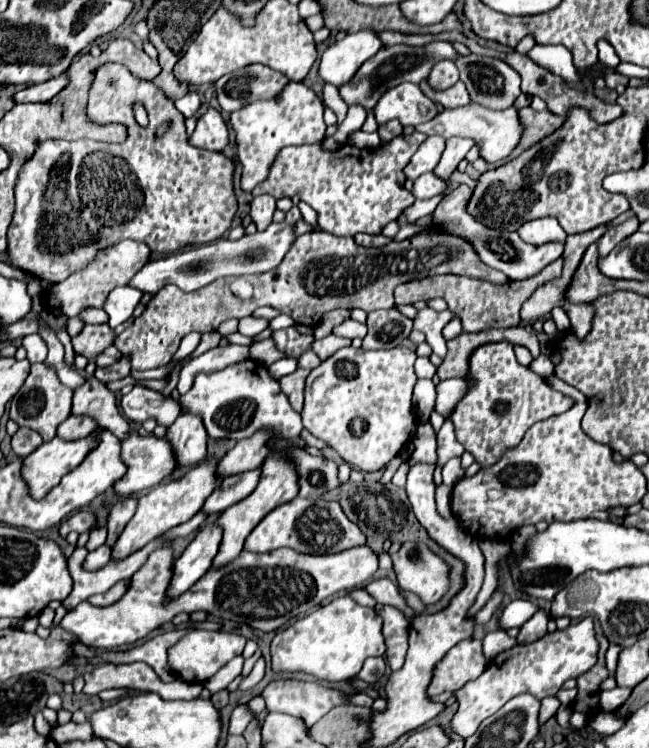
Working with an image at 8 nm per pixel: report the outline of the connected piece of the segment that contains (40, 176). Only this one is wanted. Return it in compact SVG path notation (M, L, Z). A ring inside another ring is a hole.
M104 64L94 78L92 90L90 90L90 100L86 106L86 114L92 122L96 124L124 124L126 132L128 132L128 140L124 144L110 144L110 142L90 142L90 140L80 140L80 142L66 142L66 140L46 140L38 146L38 150L34 152L34 156L24 164L24 168L20 170L18 176L18 184L16 184L16 214L14 220L10 224L8 230L8 256L12 266L30 272L34 276L38 276L40 280L48 280L48 282L60 282L66 280L70 274L82 270L102 248L114 246L120 240L138 240L150 246L150 250L154 252L178 252L184 246L192 246L192 244L206 244L206 242L214 242L218 240L232 224L232 218L236 214L236 196L232 190L232 172L234 172L234 162L232 158L228 158L224 152L208 152L208 150L198 150L194 146L188 144L186 140L186 126L184 126L184 116L180 116L180 112L174 108L174 102L168 100L164 96L164 92L160 92L160 88L156 88L152 82L144 82L134 78L129 70L122 64ZM134 104L142 104L148 112L150 124L148 128L142 128L136 118L134 118ZM158 122L170 122L168 130L162 136L156 136L156 128Z

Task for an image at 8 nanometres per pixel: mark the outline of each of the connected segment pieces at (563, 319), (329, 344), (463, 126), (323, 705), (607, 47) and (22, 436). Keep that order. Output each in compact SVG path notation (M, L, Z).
M556 307L551 311L552 319L554 320L557 330L560 330L560 332L566 332L569 330L570 327L570 320L560 307Z
M328 334L326 338L316 340L316 342L312 344L312 350L318 354L320 360L326 360L326 358L330 358L336 350L340 350L340 348L344 348L344 346L350 346L350 340L348 340L348 338L338 338L338 336L334 336L334 334Z
M462 106L462 108L454 108L454 110L442 110L434 120L416 126L418 132L426 134L426 136L442 136L442 138L452 138L452 136L460 136L460 138L472 138L474 144L480 148L480 158L484 158L486 162L502 162L504 158L510 156L510 152L518 146L520 136L522 136L522 124L518 118L518 110L512 106L508 110L496 112L496 110L488 110L482 106Z
M278 680L266 686L262 692L266 708L270 712L284 712L302 718L308 726L316 724L332 706L344 702L340 690L324 688L316 682Z
M599 40L597 43L597 48L599 63L608 68L615 68L620 63L620 59L614 48L606 40Z
M18 428L18 432L12 436L12 450L16 452L16 456L26 458L30 452L34 452L38 446L42 444L40 434L36 434L34 430L28 428Z

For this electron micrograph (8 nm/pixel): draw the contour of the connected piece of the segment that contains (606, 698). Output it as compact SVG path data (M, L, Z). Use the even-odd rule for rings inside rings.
M620 686L614 690L604 690L600 694L600 706L602 706L602 710L614 712L628 700L630 694L632 694L632 688L620 688Z

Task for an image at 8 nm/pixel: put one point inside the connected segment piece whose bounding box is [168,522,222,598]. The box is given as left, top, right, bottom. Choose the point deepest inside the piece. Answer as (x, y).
(196, 560)

